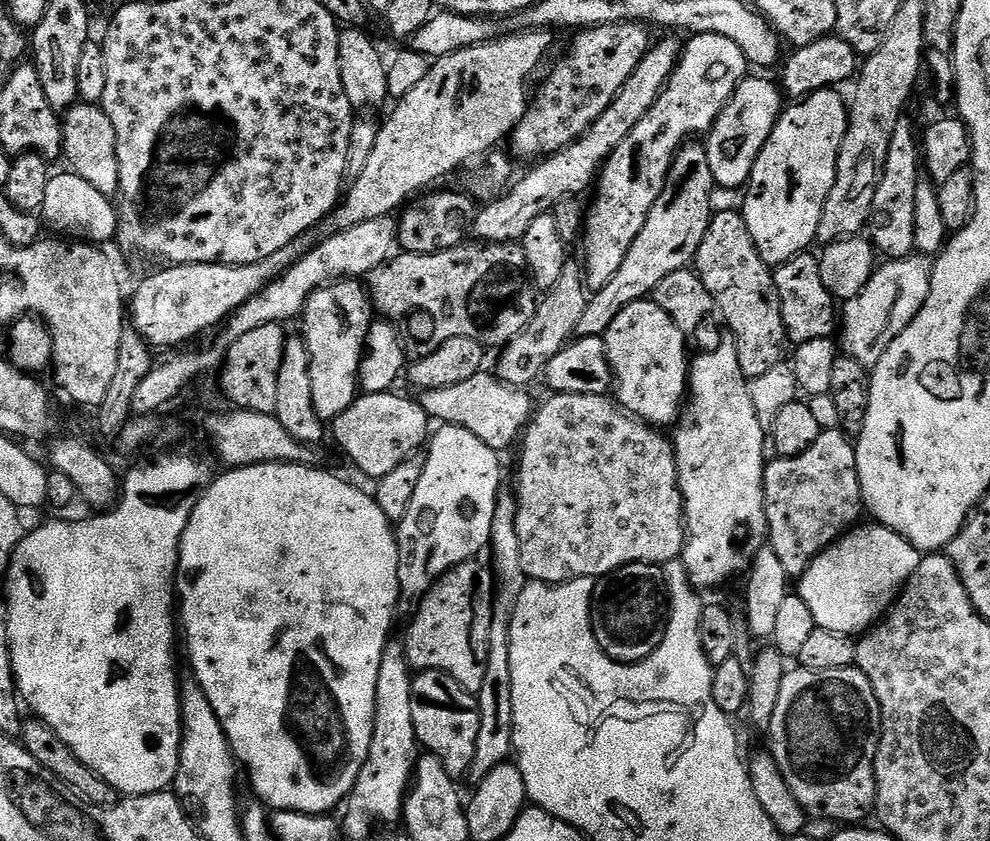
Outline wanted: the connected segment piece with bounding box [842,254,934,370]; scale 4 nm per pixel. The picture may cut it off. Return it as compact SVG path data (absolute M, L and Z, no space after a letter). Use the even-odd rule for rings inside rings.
M913 254L901 260L885 259L872 273L870 282L854 299L847 301L842 308L842 332L844 328L843 351L850 358L862 362L865 368L875 368L886 354L890 342L914 322L918 310L930 294L933 257L928 254Z

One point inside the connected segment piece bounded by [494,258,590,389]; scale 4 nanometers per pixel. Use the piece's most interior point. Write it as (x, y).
(522, 361)

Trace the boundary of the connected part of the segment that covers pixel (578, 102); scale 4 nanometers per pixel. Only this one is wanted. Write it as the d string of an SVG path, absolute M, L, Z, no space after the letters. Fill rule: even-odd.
M639 22L623 24L600 24L597 28L585 28L577 31L568 48L568 53L552 68L552 73L544 80L540 89L535 89L526 114L516 123L516 128L510 133L512 148L524 160L536 162L569 148L575 140L580 139L590 126L614 102L616 95L622 90L626 78L634 74L638 62L647 54L650 47L649 29Z

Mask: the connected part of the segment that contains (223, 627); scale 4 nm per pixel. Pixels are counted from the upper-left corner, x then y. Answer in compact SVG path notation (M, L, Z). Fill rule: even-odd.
M255 464L249 468L234 468L225 471L225 476L217 475L212 481L212 485L205 490L198 506L194 506L194 514L190 514L190 522L180 539L180 563L178 565L178 575L174 581L175 591L178 593L178 616L182 621L182 636L188 639L188 656L192 659L191 675L202 686L206 698L210 698L210 706L218 714L222 722L225 734L228 735L228 742L232 746L233 757L241 765L248 767L248 780L252 783L252 788L257 792L259 799L272 810L294 810L302 814L314 814L322 816L335 813L336 807L343 805L347 801L349 794L354 790L358 782L358 774L370 754L370 742L374 734L374 724L376 718L376 695L378 694L378 670L382 666L382 654L386 650L388 641L393 635L392 619L396 616L396 604L401 603L400 583L398 582L398 546L396 545L396 533L393 521L382 514L378 506L375 495L363 492L360 488L355 488L352 484L347 484L344 480L339 480L336 476L331 476L328 472L323 472L317 466L306 464Z

